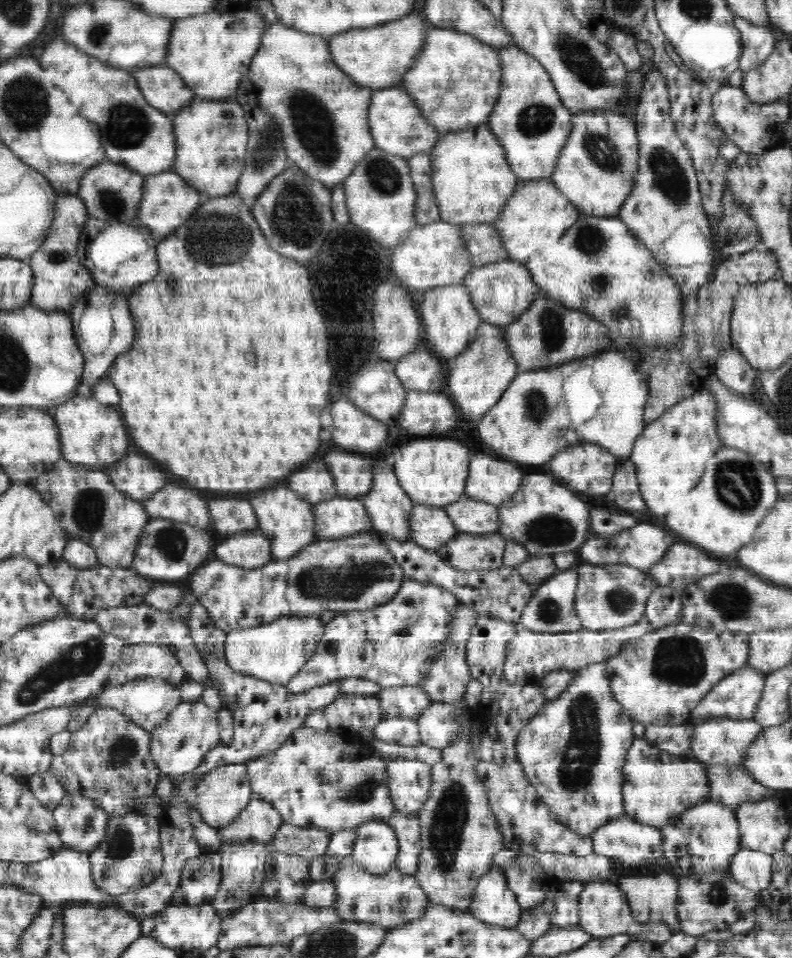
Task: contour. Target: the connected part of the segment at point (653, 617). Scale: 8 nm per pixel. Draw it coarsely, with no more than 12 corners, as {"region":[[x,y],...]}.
{"region":[[658,585],[645,618],[654,629],[682,623],[681,592]]}

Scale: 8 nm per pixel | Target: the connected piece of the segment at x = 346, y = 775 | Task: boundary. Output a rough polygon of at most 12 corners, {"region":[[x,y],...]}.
{"region":[[303,726],[245,765],[284,823],[336,833],[395,811],[370,744]]}

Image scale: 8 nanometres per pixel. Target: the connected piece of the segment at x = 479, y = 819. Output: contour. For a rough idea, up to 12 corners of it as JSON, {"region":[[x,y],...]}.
{"region":[[470,733],[442,749],[415,877],[468,910],[504,849]]}

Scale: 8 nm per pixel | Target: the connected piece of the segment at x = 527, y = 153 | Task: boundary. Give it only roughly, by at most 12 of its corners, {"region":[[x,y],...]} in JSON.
{"region":[[497,47],[486,124],[520,182],[549,179],[572,132],[550,75]]}

